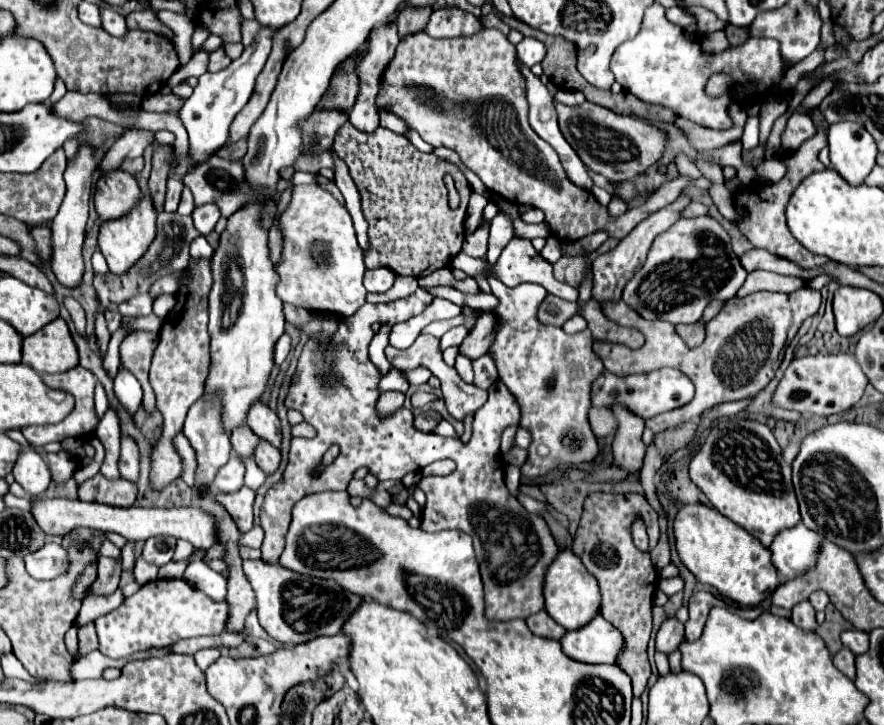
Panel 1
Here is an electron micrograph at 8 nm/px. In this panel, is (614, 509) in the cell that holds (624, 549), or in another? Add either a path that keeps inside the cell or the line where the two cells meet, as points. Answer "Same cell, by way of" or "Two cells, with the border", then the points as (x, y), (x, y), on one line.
Same cell, by way of (618, 530)

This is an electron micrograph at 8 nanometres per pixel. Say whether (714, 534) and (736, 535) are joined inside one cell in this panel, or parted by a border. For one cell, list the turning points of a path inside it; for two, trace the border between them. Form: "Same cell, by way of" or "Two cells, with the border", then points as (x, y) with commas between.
Same cell, by way of (725, 535)

